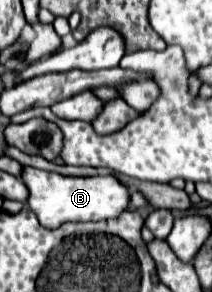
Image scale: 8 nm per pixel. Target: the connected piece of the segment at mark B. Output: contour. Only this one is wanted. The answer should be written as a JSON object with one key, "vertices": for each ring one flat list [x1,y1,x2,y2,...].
{"vertices":[[23,168,23,184,29,188,27,206,37,214,41,226,59,228,65,222,89,222,119,218,129,206,129,190,115,176,73,178,37,168]]}

